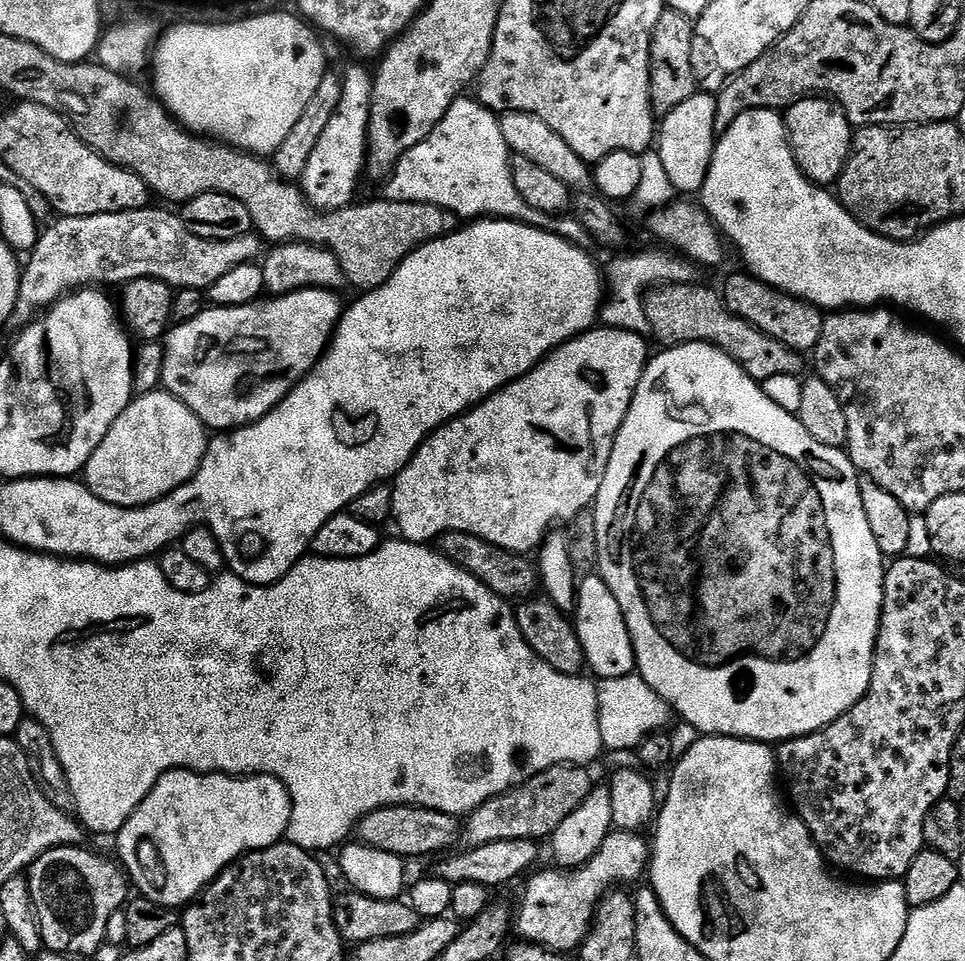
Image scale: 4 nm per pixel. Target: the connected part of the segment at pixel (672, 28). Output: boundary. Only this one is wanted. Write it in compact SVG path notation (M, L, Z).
M665 10L654 26L652 45L650 46L650 98L652 111L657 117L669 116L686 98L697 95L698 85L694 74L694 42L696 30L693 17Z

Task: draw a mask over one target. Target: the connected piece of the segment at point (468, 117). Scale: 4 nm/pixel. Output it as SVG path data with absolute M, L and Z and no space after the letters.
M461 98L453 102L450 110L446 110L446 118L442 118L442 122L428 138L401 158L396 171L386 181L388 187L386 196L394 202L426 202L434 206L442 206L454 213L457 218L519 220L520 223L529 224L538 230L558 234L559 237L566 238L571 244L578 245L584 251L591 251L595 240L589 231L575 220L575 217L542 214L541 211L534 210L526 206L526 202L522 202L522 194L514 190L512 158L513 153L509 152L506 138L502 136L500 116L475 98Z

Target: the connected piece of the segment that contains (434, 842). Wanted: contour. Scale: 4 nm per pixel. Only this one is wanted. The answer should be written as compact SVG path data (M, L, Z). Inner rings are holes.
M391 804L379 808L361 818L358 825L359 843L374 846L374 850L386 850L386 854L401 858L445 853L457 847L461 836L462 824L457 817L429 808L415 808L412 804Z

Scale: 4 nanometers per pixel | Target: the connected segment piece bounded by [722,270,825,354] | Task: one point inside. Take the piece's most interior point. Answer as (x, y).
(796, 323)

